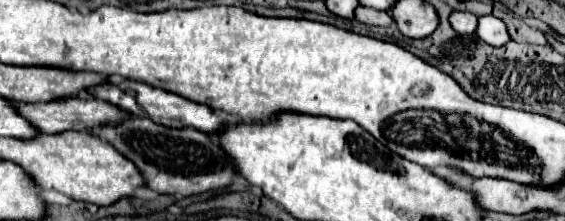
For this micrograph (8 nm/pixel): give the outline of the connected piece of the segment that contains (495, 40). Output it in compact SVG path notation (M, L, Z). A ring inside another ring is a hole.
M480 16L476 34L484 42L488 42L490 46L504 46L506 42L510 42L510 34L508 34L506 24L496 16Z

